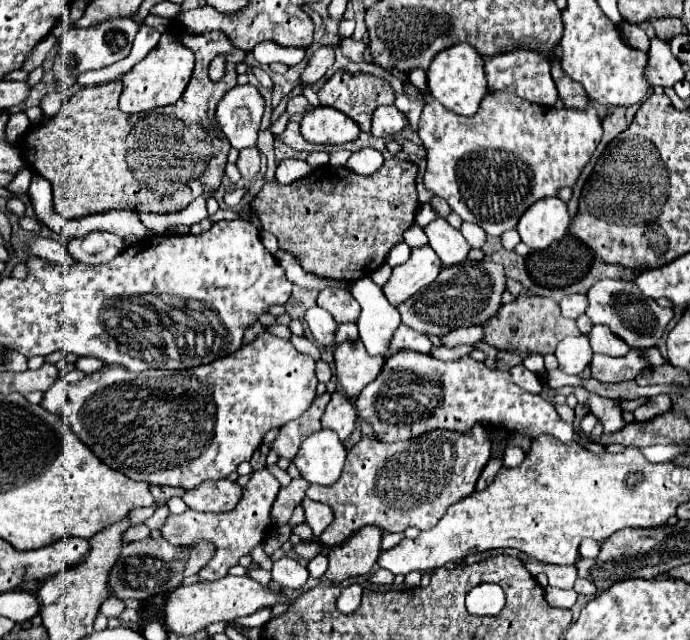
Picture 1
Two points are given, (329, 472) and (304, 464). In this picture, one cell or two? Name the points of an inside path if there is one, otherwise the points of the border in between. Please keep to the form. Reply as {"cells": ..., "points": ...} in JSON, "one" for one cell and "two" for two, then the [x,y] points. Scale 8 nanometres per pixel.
{"cells":"one","points":[[306,469]]}

